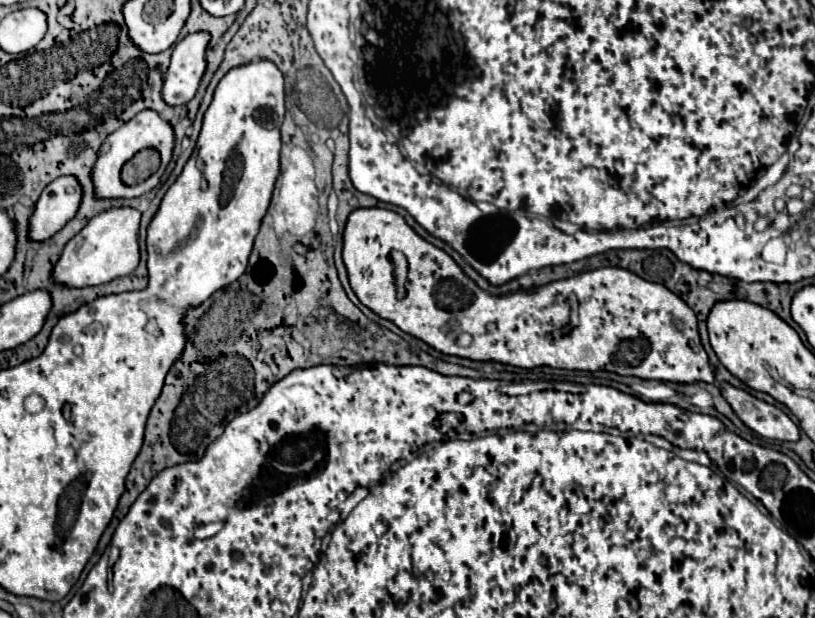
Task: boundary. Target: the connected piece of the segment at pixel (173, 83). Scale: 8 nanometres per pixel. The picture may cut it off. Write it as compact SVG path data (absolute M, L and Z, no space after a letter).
M197 32L185 36L175 46L161 90L165 104L181 106L195 96L205 72L205 46L209 38L207 32Z

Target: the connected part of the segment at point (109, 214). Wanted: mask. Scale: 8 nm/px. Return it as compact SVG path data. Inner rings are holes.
M113 208L91 218L87 226L65 244L51 272L53 282L65 284L67 288L87 288L111 282L133 272L139 264L139 218L141 214L133 208Z

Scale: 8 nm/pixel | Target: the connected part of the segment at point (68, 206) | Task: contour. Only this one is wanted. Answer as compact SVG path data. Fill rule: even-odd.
M73 176L53 180L39 196L33 216L29 218L29 240L45 242L59 232L77 212L81 186Z

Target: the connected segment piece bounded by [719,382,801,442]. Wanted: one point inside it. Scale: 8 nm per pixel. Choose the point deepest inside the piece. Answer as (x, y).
(768, 421)

